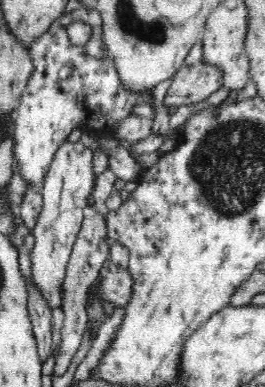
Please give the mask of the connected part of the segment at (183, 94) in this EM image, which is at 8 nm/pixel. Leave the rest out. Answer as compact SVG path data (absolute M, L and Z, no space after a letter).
M198 61L191 66L183 65L175 74L164 97L167 106L189 106L206 100L213 92L223 87L221 69Z

